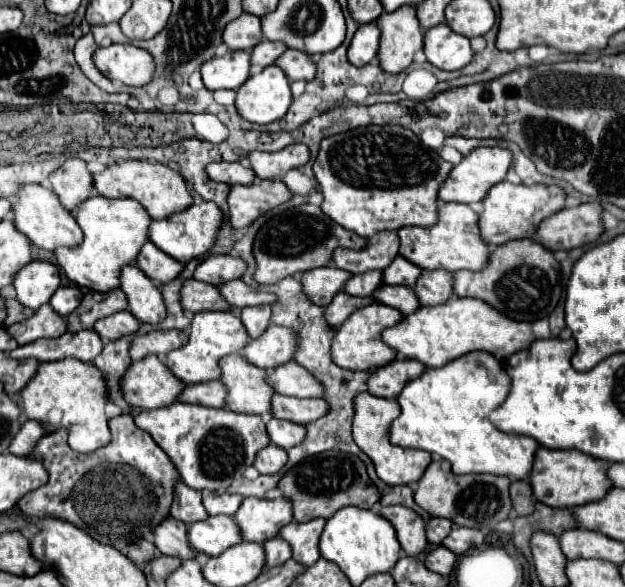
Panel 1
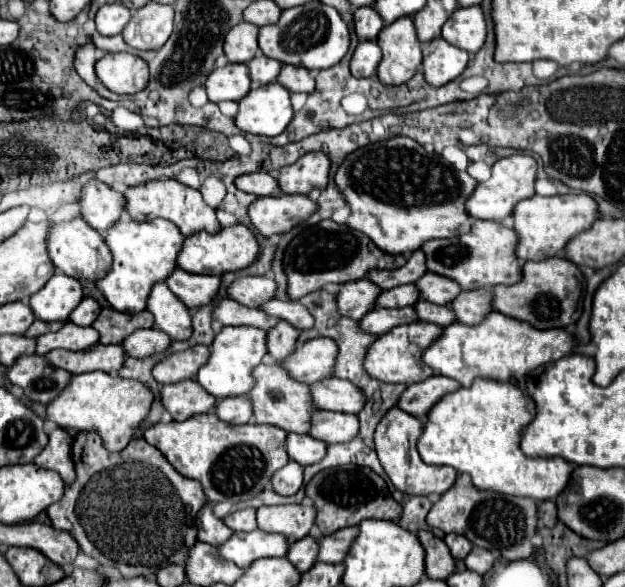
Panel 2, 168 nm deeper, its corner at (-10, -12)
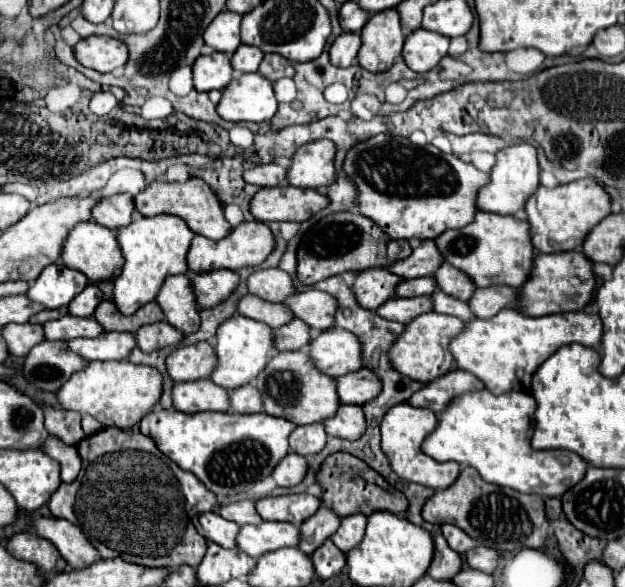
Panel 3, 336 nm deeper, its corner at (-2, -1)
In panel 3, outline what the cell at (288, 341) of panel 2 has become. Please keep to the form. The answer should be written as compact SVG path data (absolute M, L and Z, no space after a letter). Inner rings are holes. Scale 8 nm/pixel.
M294 319L290 325L284 325L284 329L276 329L274 339L278 351L298 351L310 343L310 327L304 321Z

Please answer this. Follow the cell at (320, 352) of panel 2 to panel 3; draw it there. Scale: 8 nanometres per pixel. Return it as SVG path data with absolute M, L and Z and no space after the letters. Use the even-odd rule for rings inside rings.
M340 327L322 331L316 339L312 339L310 357L316 367L330 377L342 377L364 367L360 339Z

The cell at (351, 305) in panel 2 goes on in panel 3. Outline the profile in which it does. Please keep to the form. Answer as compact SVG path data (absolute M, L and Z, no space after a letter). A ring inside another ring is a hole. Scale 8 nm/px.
M366 269L358 273L358 281L354 283L356 299L362 307L376 311L388 299L396 297L396 287L400 285L402 277L386 269Z

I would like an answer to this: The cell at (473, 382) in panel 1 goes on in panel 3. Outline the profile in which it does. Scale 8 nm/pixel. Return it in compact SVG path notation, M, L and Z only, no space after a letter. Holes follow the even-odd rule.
M488 389L456 397L448 409L438 415L438 429L424 441L424 451L444 463L456 461L474 467L486 483L512 487L540 497L562 497L572 485L582 481L588 463L572 451L536 451L530 445L534 429L536 399L530 393L492 395Z

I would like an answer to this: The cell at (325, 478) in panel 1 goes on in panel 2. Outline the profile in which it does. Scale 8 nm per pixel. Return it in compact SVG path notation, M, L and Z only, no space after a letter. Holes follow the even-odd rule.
M354 464L326 468L318 472L308 484L306 484L306 496L314 502L316 508L316 526L324 536L336 532L338 528L356 526L366 518L378 518L378 520L398 520L402 514L402 506L390 496L388 488L384 494L384 480L372 472L370 468L360 468Z

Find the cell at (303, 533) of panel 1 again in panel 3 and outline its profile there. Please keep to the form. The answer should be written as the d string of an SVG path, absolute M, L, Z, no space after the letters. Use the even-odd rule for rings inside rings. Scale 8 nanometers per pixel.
M350 515L350 517L344 517L338 531L330 537L334 541L334 545L338 549L342 549L344 553L348 553L350 549L354 549L362 537L364 537L364 529L366 529L366 515Z

